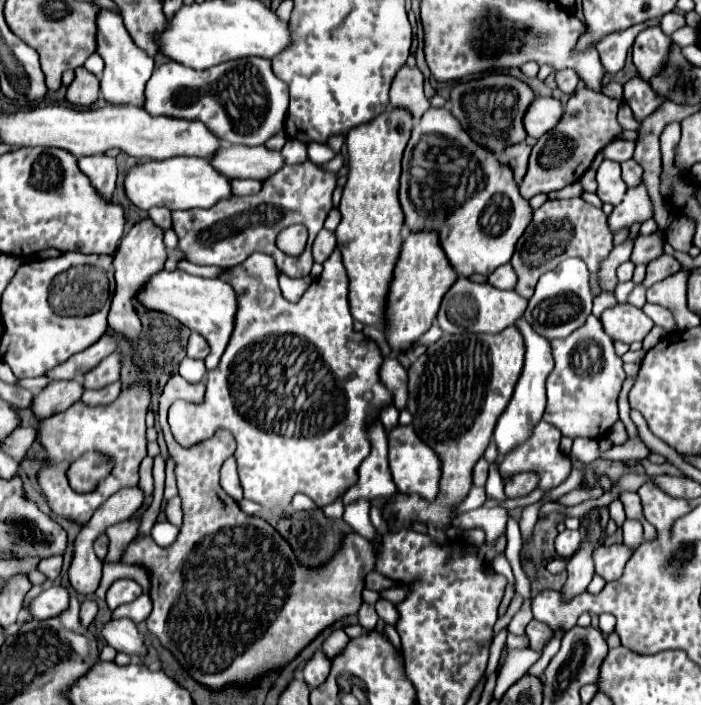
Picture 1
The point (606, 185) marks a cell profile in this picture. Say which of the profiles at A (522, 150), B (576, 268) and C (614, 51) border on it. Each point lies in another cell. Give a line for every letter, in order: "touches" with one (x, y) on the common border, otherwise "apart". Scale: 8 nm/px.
A: apart
B: apart
C: apart

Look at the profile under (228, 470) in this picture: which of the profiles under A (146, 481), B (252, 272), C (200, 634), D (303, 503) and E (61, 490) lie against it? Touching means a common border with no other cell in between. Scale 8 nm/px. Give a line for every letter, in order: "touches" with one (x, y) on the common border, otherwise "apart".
A: apart
B: touches (238, 476)
C: touches (221, 485)
D: apart
E: apart

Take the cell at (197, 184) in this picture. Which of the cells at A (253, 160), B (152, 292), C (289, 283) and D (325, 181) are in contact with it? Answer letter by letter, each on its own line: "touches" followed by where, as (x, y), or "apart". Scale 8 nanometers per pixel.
A: touches (215, 170)
B: apart
C: apart
D: touches (203, 208)

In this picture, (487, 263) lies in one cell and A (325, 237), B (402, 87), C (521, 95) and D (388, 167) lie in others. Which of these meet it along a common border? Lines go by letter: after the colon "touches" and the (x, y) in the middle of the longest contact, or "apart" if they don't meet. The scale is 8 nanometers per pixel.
A: apart
B: touches (423, 114)
C: touches (468, 131)
D: touches (399, 178)

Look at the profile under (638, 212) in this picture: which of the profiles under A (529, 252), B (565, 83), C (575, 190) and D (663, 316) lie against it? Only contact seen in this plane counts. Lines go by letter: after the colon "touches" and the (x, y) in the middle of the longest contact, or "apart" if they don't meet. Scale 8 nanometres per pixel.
A: touches (608, 224)
B: apart
C: apart
D: apart

